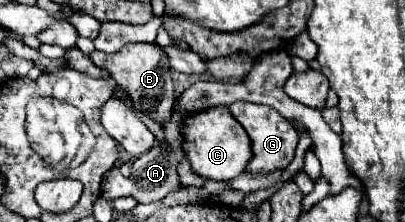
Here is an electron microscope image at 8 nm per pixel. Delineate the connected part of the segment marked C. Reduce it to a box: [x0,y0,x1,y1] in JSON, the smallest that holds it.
[182,105,250,181]

